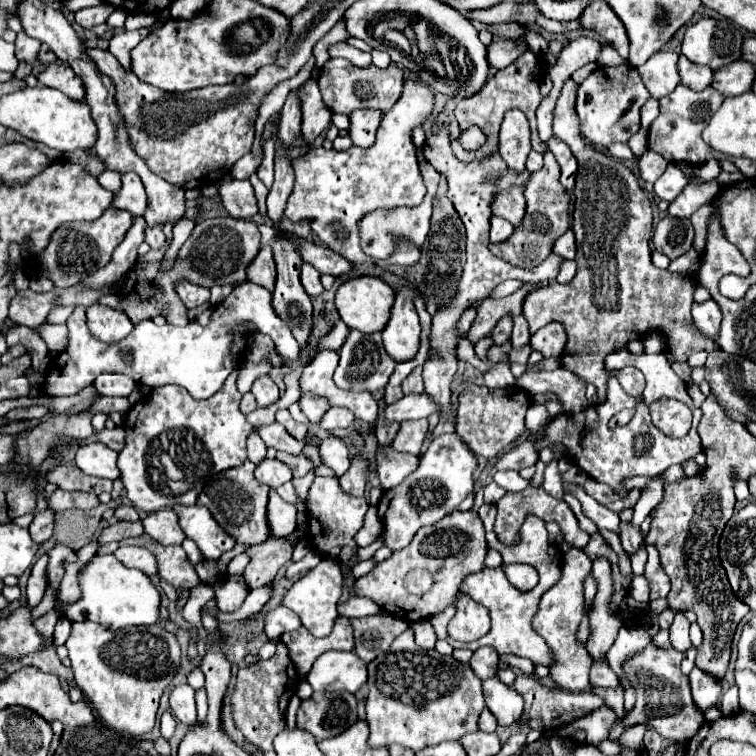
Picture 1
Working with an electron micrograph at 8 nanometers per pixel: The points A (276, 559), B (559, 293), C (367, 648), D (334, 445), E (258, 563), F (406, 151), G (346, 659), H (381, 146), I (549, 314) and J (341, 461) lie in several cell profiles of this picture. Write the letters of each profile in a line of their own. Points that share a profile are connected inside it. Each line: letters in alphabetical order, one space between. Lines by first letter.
A E
B I
C
D J
F H
G

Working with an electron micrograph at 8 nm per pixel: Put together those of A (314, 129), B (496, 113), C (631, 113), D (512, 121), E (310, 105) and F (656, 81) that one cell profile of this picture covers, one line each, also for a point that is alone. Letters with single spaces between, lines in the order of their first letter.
A E
B
C
D
F

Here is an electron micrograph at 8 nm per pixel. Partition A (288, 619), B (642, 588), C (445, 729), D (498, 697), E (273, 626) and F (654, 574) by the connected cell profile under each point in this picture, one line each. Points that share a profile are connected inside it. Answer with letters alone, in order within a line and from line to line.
A E
B
C
D
F

